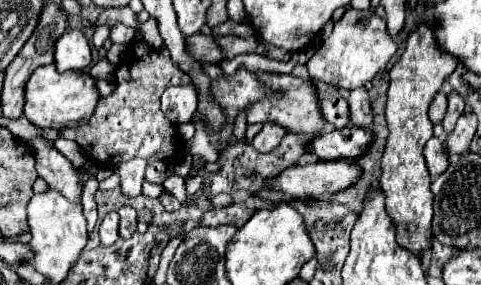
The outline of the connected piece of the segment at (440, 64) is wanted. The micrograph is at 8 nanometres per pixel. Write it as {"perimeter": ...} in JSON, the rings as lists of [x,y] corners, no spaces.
{"perimeter":[[[420,23],[406,41],[402,57],[390,69],[390,87],[386,101],[386,123],[388,139],[382,155],[382,177],[380,189],[386,195],[386,211],[398,225],[400,245],[414,253],[430,249],[430,223],[432,223],[432,191],[430,173],[422,155],[426,141],[432,137],[432,123],[428,119],[428,107],[434,95],[440,91],[444,79],[456,69],[458,61],[452,53],[444,53],[432,37],[432,29]]]}

